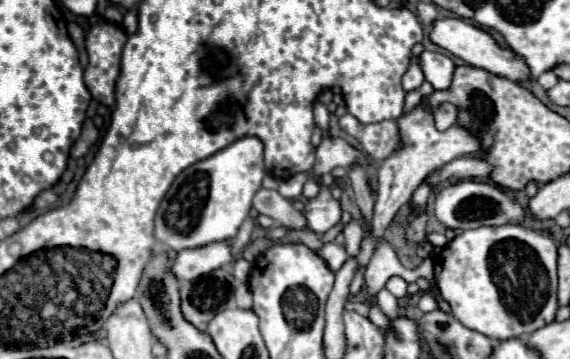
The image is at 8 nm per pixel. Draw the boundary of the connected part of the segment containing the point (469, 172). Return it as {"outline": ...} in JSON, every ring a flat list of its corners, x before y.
{"outline":[[472,155,458,157,454,161,446,163,440,171,430,173,428,175,428,183,430,185,436,185,440,181,450,179,452,175,458,177,458,179,480,179,480,181,486,181,492,175,492,169,494,167,486,159,482,159,480,155,476,155,476,157,472,157]]}

